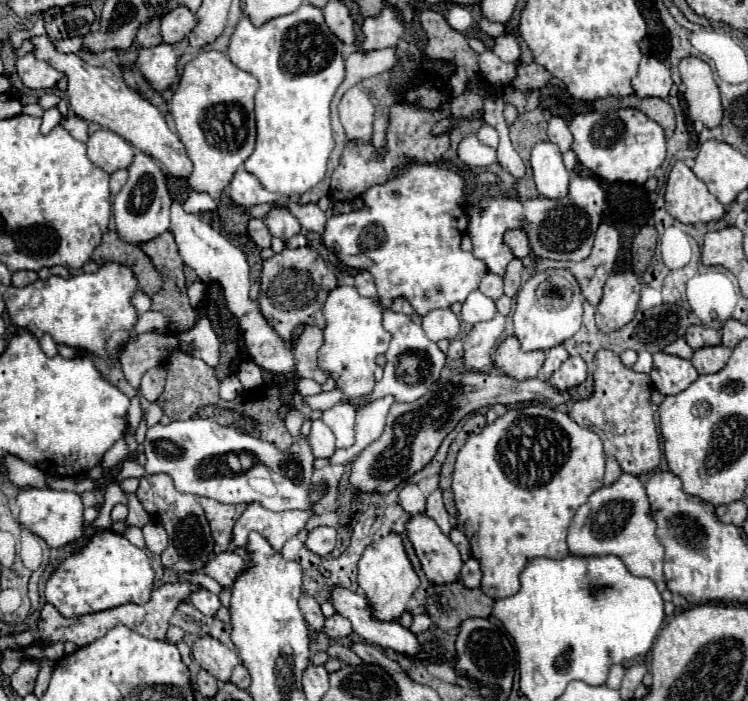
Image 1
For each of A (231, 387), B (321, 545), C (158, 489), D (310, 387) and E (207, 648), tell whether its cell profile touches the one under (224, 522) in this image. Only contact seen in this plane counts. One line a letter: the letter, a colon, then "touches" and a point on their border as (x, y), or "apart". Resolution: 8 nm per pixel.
A: apart
B: apart
C: touches (208, 524)
D: apart
E: apart

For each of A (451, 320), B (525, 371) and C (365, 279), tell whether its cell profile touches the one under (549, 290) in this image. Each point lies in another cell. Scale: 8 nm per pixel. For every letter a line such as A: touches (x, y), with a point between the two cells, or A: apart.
A: apart
B: touches (521, 346)
C: apart

